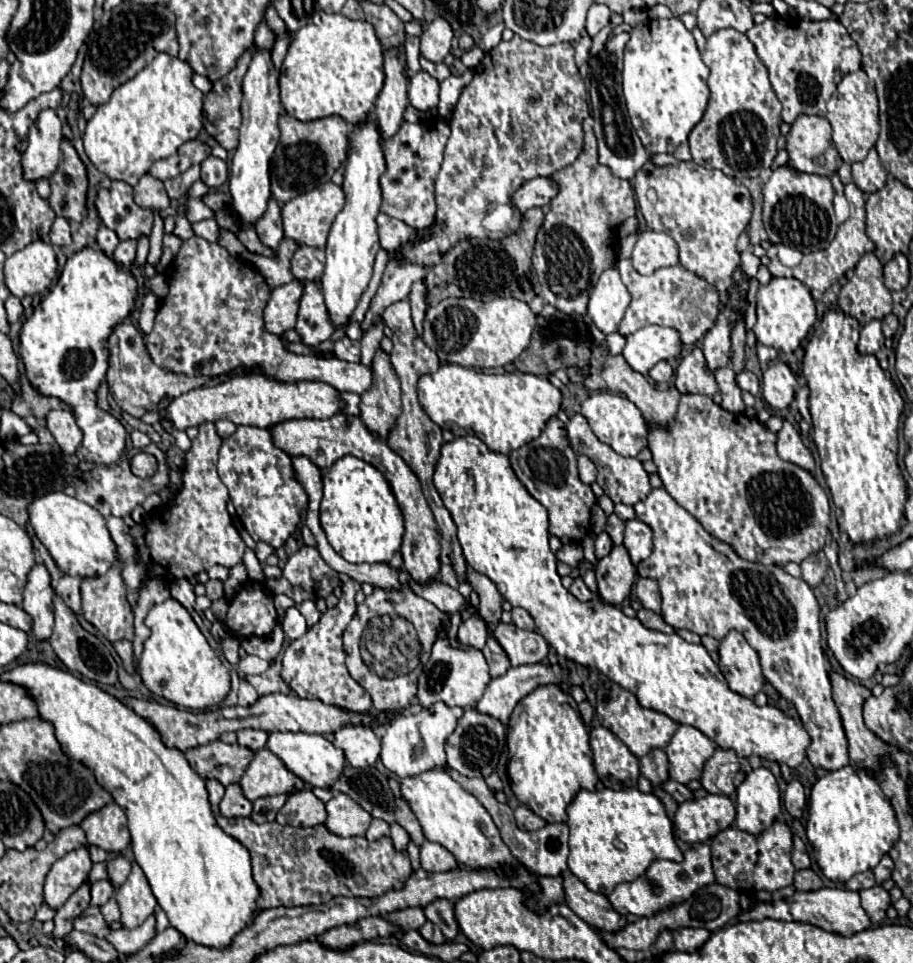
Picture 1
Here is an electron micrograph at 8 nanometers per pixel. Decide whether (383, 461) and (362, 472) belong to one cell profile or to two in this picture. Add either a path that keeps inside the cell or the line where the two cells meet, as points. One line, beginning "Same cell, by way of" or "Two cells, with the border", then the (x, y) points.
Two cells, with the border (322, 471), (330, 468), (339, 458), (348, 455), (368, 462), (379, 470), (389, 483), (393, 496), (395, 496), (395, 500), (401, 509), (401, 514)

